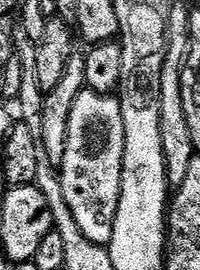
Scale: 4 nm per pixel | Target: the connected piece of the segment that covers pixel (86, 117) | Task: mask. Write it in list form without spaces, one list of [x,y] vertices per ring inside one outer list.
[[[85,88],[74,99],[74,107],[70,107],[68,120],[68,138],[62,163],[58,166],[62,195],[66,195],[66,203],[74,215],[78,227],[82,227],[82,235],[94,243],[107,246],[114,235],[114,221],[118,215],[120,188],[122,187],[122,159],[126,151],[126,127],[122,127],[122,107],[119,96],[110,93],[96,93]]]

